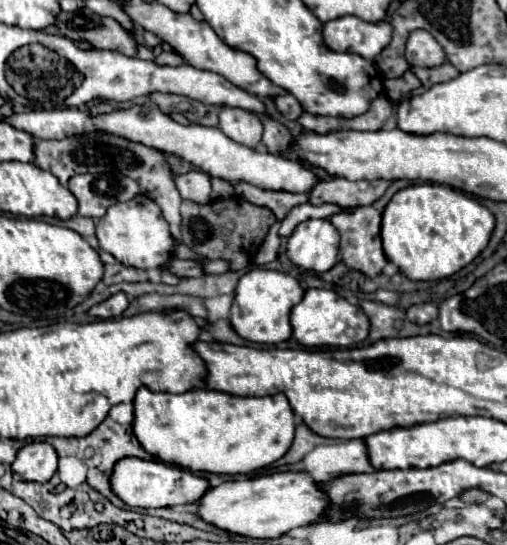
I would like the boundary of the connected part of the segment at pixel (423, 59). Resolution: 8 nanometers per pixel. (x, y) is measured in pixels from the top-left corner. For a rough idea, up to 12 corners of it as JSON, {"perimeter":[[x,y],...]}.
{"perimeter":[[416,29],[406,41],[406,61],[436,67],[446,53],[428,31]]}

